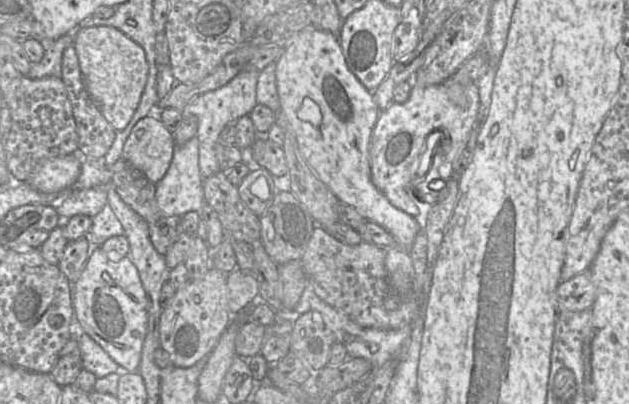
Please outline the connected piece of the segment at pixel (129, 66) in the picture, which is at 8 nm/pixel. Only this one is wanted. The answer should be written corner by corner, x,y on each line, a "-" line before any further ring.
79,28
73,44
85,88
105,119
118,132
135,113
145,89
149,66
143,48
117,28

